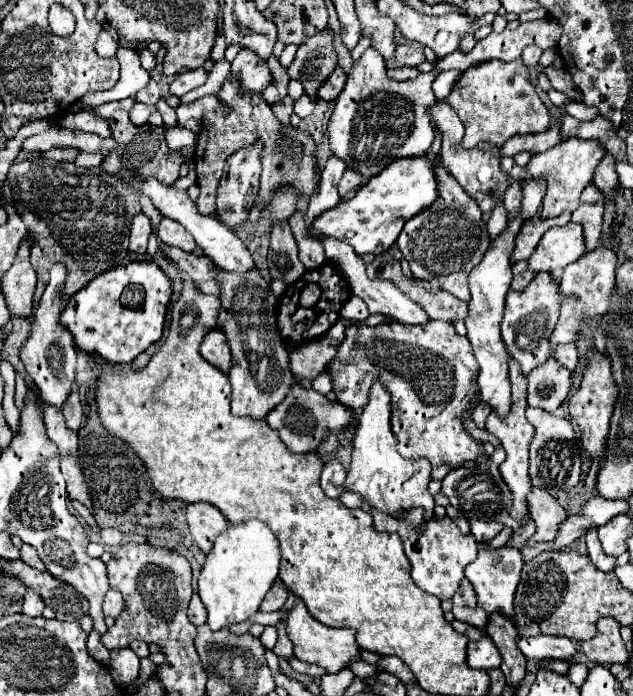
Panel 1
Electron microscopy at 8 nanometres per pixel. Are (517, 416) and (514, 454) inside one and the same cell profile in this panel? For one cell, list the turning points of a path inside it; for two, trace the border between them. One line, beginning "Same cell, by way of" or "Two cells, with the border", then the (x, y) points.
Same cell, by way of (517, 430), (508, 443)

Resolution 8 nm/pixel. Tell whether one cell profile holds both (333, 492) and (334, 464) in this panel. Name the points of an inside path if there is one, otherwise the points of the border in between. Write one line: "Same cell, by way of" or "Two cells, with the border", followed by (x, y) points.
Same cell, by way of (326, 487), (328, 472)

